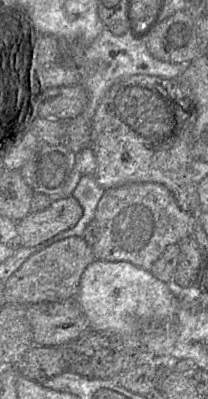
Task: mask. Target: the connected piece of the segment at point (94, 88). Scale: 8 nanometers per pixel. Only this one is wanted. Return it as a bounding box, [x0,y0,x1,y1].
[80,28,188,120]

